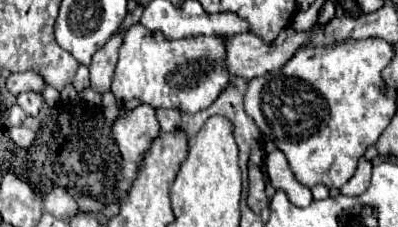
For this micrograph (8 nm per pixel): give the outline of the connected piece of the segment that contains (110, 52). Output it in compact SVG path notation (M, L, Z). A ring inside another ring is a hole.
M124 33L112 35L112 39L92 57L90 81L92 81L92 87L100 93L110 91L110 81L112 81L112 75L114 75L114 67L118 63L122 37L124 37Z

